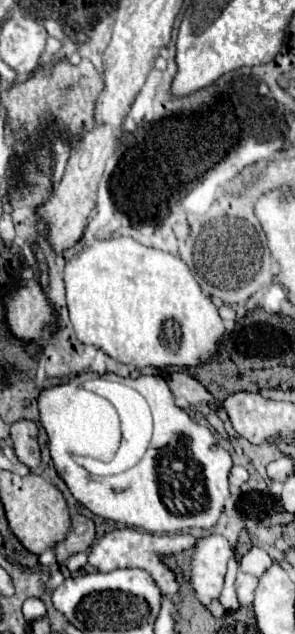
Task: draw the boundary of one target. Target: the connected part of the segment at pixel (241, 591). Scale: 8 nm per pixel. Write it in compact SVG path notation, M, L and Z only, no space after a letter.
M238 571L238 577L236 577L236 593L238 593L238 603L240 605L250 605L252 599L254 599L254 591L256 591L256 585L258 585L258 579L244 573L244 571Z

